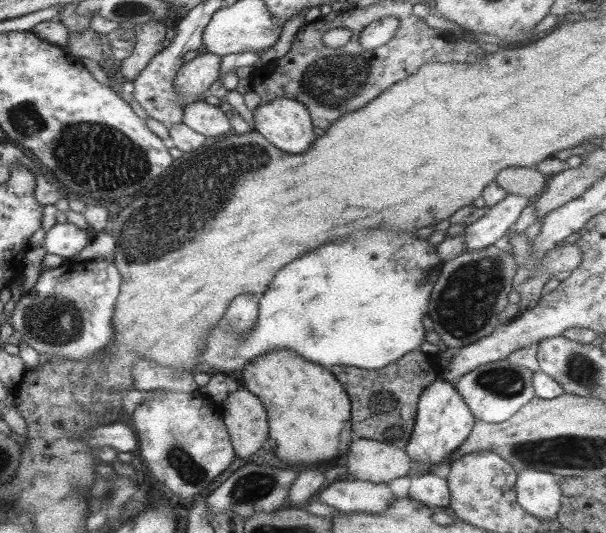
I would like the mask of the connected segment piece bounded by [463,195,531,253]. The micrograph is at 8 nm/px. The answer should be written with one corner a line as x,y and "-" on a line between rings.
506,195
498,204
487,209
487,213
463,231
466,253
483,250
507,236
509,228
518,220
520,213
530,204
527,197

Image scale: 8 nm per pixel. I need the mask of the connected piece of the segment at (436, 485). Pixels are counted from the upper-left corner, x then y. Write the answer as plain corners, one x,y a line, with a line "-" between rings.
442,472
424,473
419,477
412,477
408,496
430,507
446,507
451,501
447,479

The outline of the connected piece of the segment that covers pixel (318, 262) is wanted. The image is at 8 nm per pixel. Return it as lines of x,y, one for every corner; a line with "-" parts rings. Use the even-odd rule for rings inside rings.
370,230
358,232
350,240
340,240
338,244
324,244
276,273
266,292
260,295
259,315
249,331
238,336
229,331
222,321
216,323
205,336
201,356
217,372
225,374
242,371
245,364
254,358
283,348
324,368
346,365
359,369
381,369
405,354
420,349
426,334
422,318
428,312
431,290
440,274
440,264
443,262
438,257
436,247
429,244
428,239
418,239
414,232
392,236
384,230

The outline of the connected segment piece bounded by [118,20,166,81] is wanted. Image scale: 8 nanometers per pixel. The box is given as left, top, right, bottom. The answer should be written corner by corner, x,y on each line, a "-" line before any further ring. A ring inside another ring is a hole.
156,20
138,24
135,26
135,37
137,41
133,53
118,63
118,69
122,72
124,80
134,80
146,65
163,51
166,25

